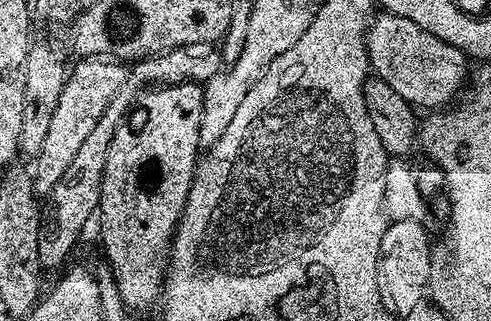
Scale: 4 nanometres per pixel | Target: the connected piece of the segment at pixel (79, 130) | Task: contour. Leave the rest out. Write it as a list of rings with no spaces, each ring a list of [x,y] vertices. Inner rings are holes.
[[[84,57],[79,62],[80,64],[73,71],[71,68],[67,72],[64,88],[58,97],[58,105],[54,109],[54,117],[50,117],[50,130],[46,133],[46,141],[42,141],[42,149],[34,157],[33,163],[36,164],[33,165],[32,171],[30,170],[33,192],[40,197],[47,197],[54,189],[54,185],[58,185],[62,173],[66,173],[66,165],[74,161],[74,156],[77,155],[82,141],[86,141],[86,136],[94,129],[94,125],[98,125],[98,117],[106,113],[106,105],[114,101],[114,93],[122,89],[122,85],[128,80],[130,74],[129,68],[123,62],[109,61],[104,57]]]

